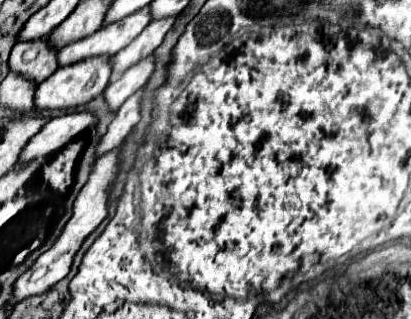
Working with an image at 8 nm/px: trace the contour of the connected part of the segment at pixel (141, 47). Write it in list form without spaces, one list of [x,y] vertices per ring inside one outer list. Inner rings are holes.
[[[166,17],[158,21],[150,21],[150,25],[120,53],[112,57],[112,75],[118,77],[132,65],[136,65],[140,59],[148,57],[166,37],[166,33],[172,29],[176,17]]]

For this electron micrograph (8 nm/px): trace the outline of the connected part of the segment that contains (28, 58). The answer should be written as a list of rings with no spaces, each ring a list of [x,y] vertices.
[[[48,37],[34,41],[20,41],[10,55],[10,71],[40,83],[58,69],[58,51],[48,43]]]

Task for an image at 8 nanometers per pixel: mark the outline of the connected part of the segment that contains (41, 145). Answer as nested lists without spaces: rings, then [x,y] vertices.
[[[76,111],[70,115],[56,117],[44,125],[44,129],[32,137],[32,141],[24,147],[16,167],[32,161],[36,157],[48,157],[58,149],[66,147],[70,141],[80,137],[90,125],[94,123],[94,113],[90,111]]]

